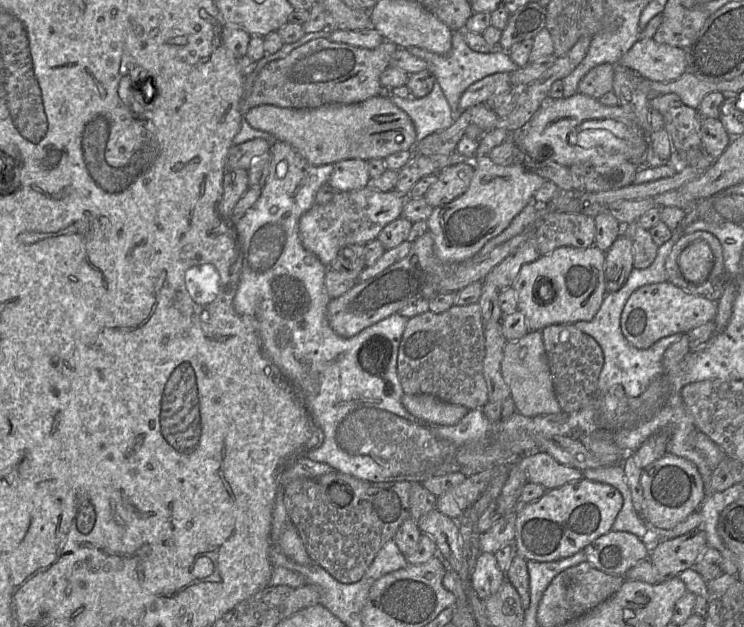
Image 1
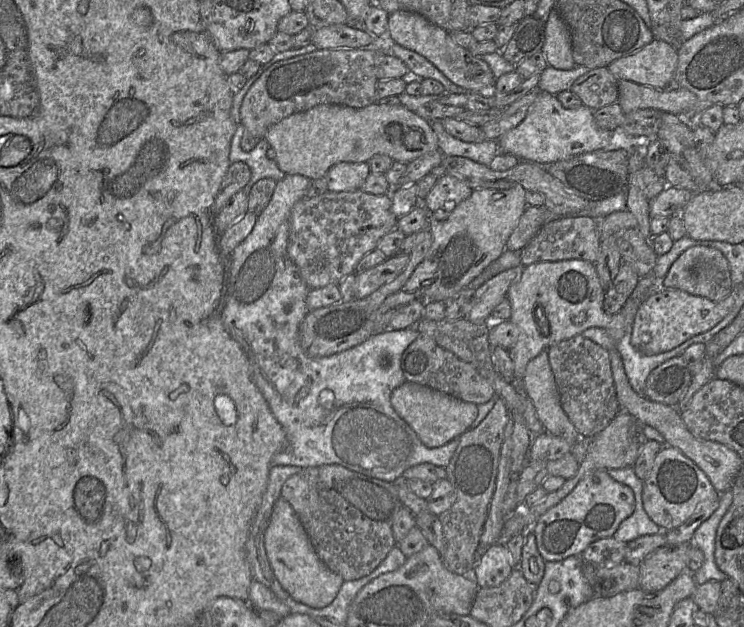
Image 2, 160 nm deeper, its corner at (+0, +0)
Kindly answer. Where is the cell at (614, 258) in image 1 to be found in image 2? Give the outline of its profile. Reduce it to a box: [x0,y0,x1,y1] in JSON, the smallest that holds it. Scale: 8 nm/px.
[603,262,639,314]

